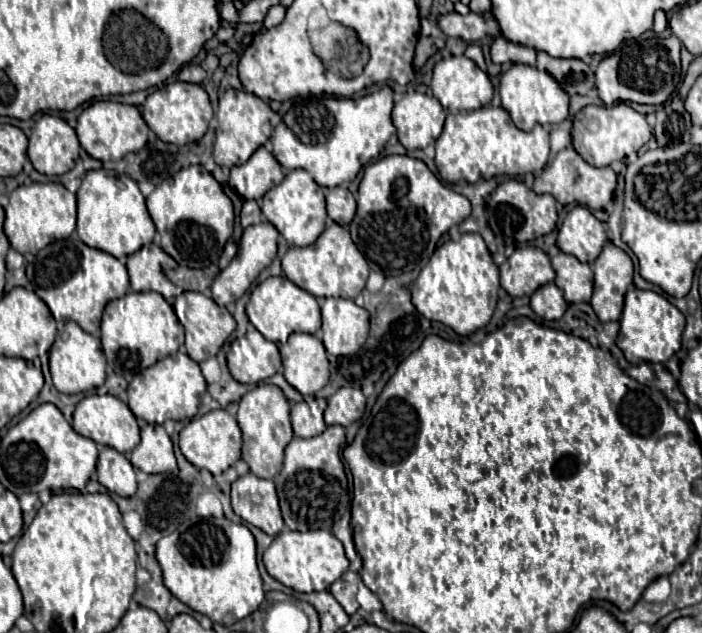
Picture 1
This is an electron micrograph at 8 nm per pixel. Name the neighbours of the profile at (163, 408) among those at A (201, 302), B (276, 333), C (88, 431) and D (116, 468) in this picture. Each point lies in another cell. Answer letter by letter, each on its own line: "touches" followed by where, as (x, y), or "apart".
A: touches (190, 356)
B: apart
C: touches (131, 411)
D: apart

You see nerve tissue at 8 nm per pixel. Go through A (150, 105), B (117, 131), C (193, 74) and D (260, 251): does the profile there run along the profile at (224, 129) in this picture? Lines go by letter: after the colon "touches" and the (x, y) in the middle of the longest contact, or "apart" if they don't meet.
A: touches (214, 112)
B: apart
C: apart
D: apart

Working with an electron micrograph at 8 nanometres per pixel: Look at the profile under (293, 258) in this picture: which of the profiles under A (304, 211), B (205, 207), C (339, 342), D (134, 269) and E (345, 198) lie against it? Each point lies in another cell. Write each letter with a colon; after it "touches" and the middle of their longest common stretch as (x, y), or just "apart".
A: touches (312, 242)
B: apart
C: touches (338, 296)
D: apart
E: touches (337, 223)

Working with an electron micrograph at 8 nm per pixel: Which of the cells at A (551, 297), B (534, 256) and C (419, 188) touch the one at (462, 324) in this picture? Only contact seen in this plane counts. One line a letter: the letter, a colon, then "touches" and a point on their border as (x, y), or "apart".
A: apart
B: touches (499, 278)
C: touches (431, 255)

